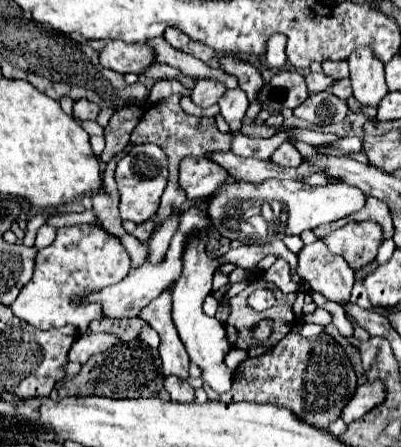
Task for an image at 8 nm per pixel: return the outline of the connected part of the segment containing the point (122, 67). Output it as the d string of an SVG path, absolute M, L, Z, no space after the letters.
M110 40L100 50L100 64L120 74L140 74L144 68L154 64L154 52L146 44L124 44L120 40Z

